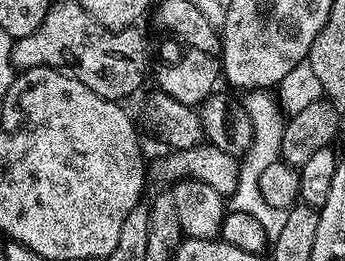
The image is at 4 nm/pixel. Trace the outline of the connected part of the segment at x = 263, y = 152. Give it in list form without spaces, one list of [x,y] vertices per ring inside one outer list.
[[[261,90],[247,93],[243,97],[242,103],[245,110],[248,111],[248,117],[254,130],[254,139],[252,149],[245,152],[242,157],[238,186],[236,193],[230,198],[230,204],[235,211],[251,214],[253,218],[258,218],[258,222],[262,222],[262,226],[266,230],[269,241],[273,241],[278,238],[278,233],[282,230],[285,212],[274,210],[274,206],[266,206],[266,202],[262,199],[262,190],[258,190],[258,177],[262,175],[262,170],[266,170],[266,166],[270,166],[270,162],[280,159],[280,147],[286,120],[277,97],[271,91]]]

